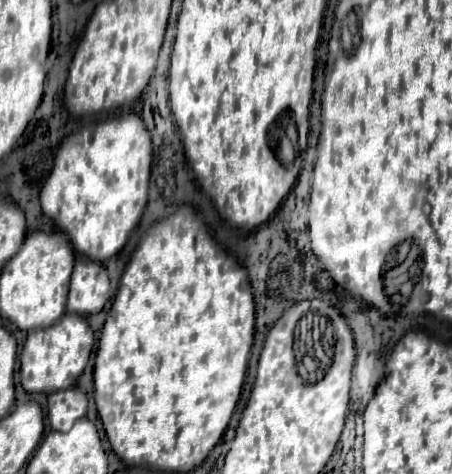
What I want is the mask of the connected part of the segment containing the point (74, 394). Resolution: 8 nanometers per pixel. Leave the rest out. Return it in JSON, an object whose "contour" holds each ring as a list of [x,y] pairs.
{"contour":[[[68,387],[48,395],[48,421],[54,431],[70,431],[74,421],[86,415],[86,393],[80,387]]]}

